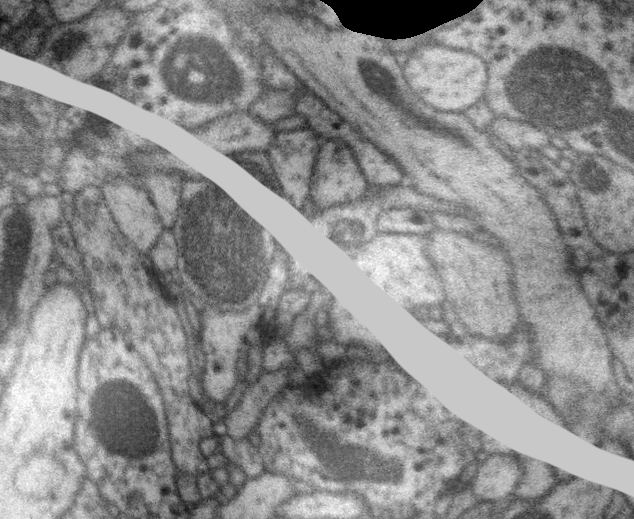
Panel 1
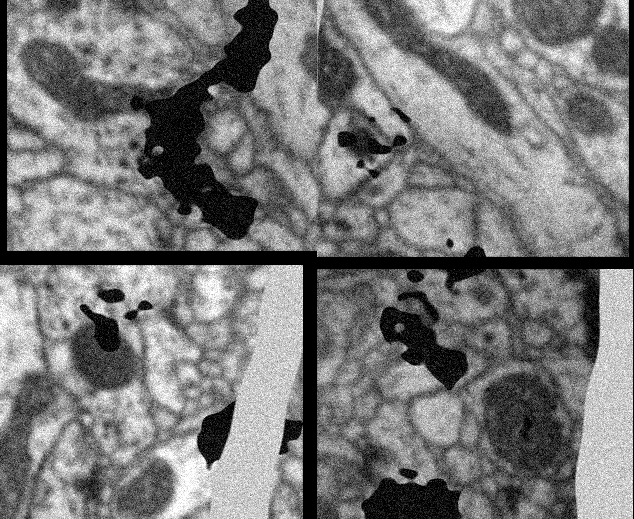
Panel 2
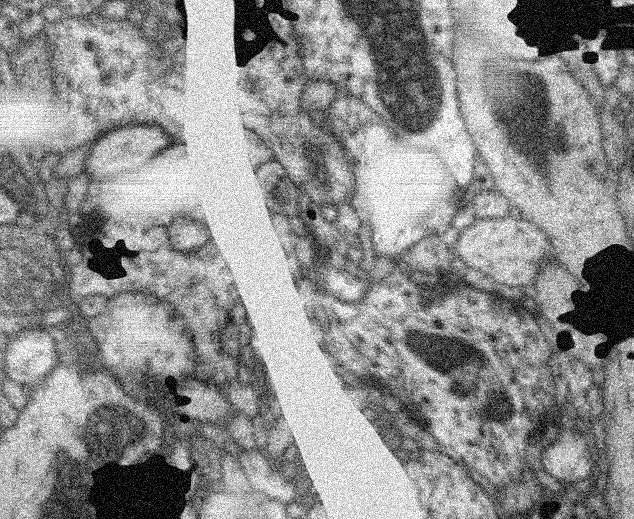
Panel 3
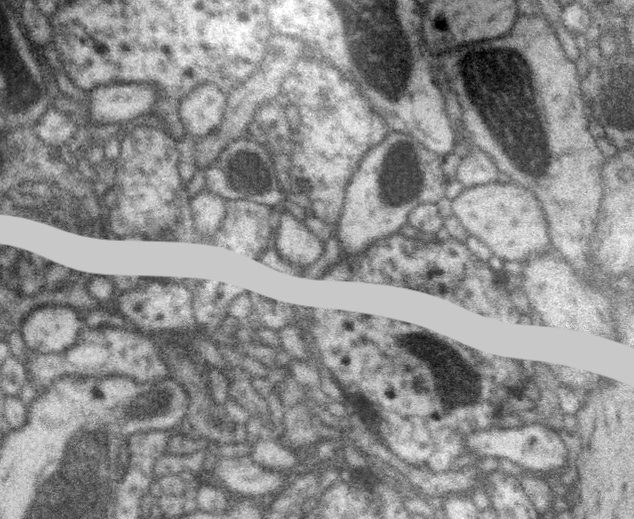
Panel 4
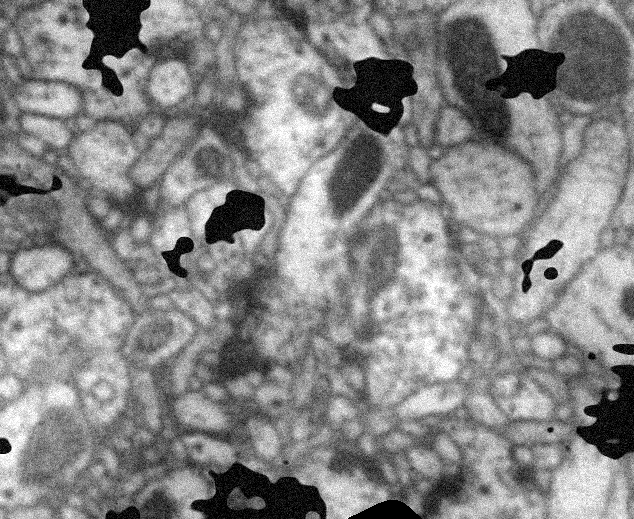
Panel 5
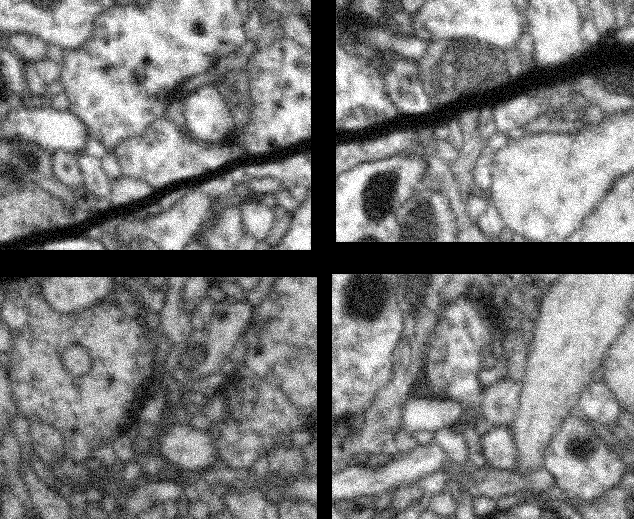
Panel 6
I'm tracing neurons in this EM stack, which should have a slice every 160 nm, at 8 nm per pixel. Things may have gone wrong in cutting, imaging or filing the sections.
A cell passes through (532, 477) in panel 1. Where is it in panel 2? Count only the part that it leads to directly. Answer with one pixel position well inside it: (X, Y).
(296, 181)

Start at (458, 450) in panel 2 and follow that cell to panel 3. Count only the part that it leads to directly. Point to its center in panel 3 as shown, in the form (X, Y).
(190, 238)

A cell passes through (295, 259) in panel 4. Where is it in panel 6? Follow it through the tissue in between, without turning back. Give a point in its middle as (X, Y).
(257, 219)

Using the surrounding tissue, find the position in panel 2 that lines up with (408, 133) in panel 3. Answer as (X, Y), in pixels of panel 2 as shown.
(334, 104)

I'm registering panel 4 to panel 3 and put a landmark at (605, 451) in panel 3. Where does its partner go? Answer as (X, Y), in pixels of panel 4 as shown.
(580, 435)

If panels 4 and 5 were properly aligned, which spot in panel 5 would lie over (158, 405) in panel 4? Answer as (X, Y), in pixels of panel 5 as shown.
(138, 352)

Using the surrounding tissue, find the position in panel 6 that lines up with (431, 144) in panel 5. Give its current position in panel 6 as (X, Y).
(475, 142)

